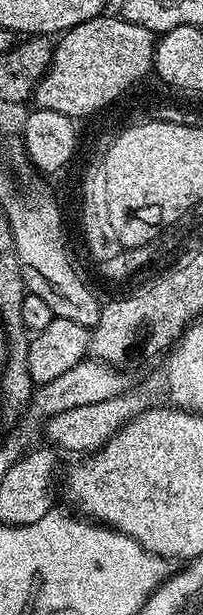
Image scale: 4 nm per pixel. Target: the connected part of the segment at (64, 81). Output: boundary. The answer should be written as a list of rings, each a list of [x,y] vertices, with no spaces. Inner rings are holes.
[[[109,16],[79,23],[69,30],[71,36],[65,44],[55,45],[60,50],[57,62],[42,75],[41,82],[33,90],[31,101],[36,108],[59,111],[63,115],[85,113],[96,109],[124,87],[131,86],[132,82],[146,80],[143,71],[153,69],[155,34],[120,16]]]

